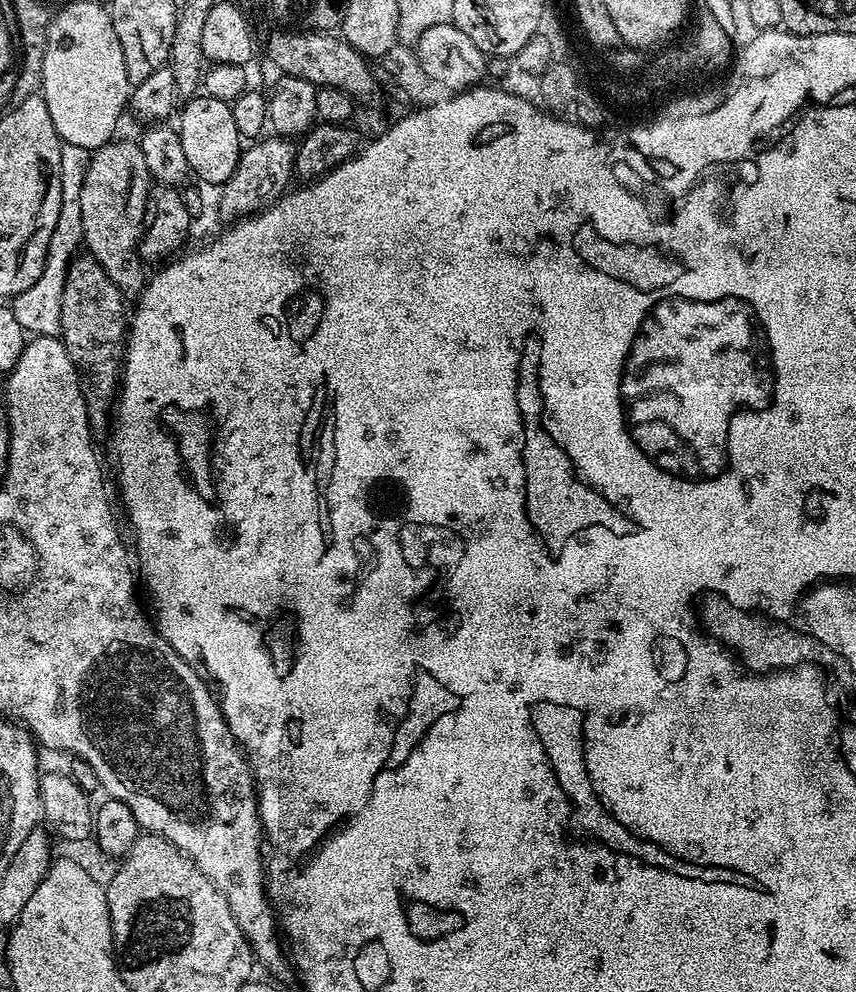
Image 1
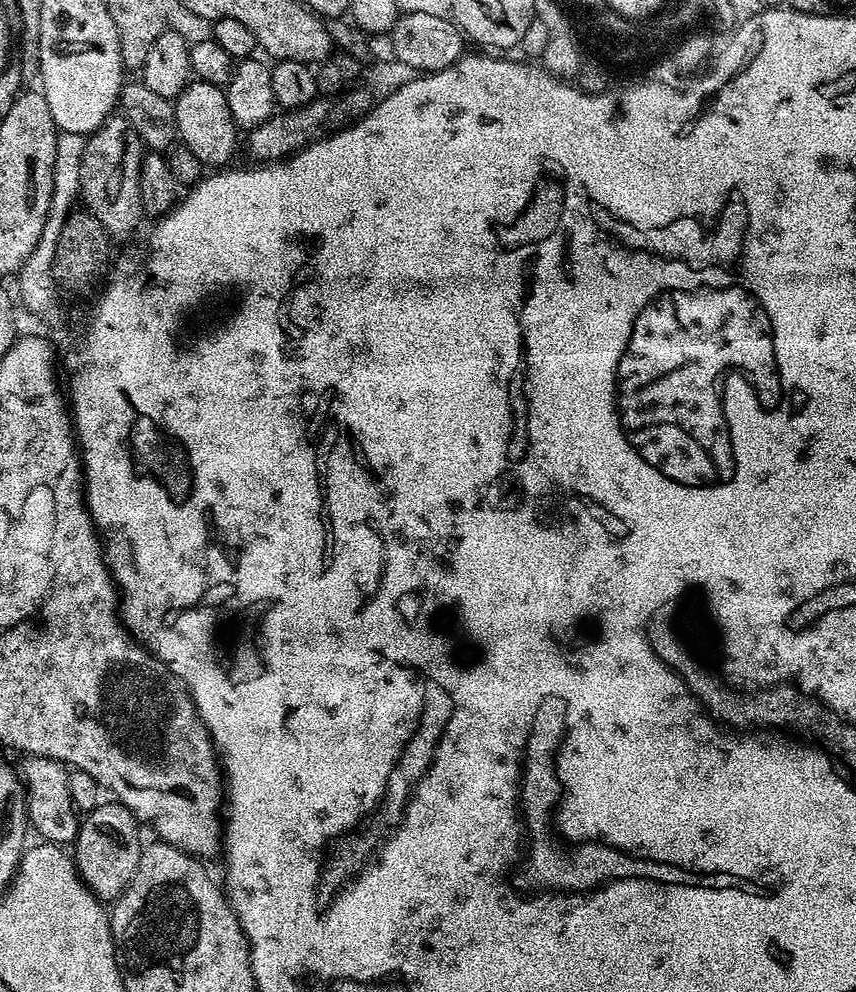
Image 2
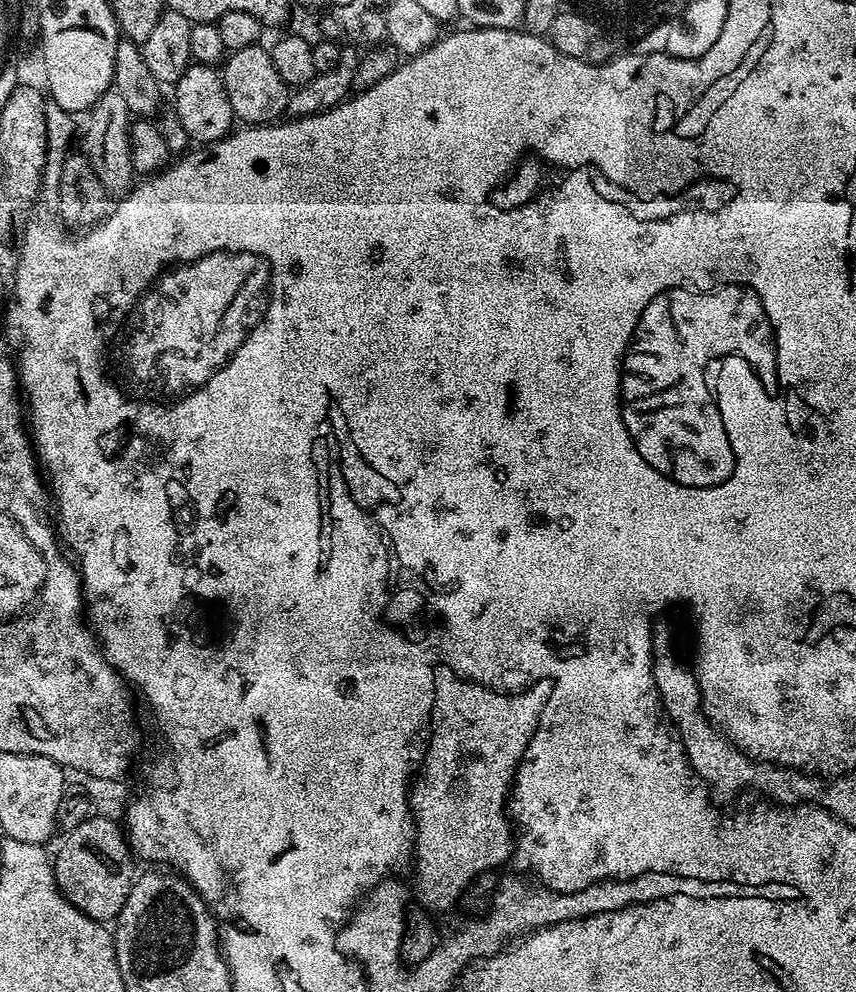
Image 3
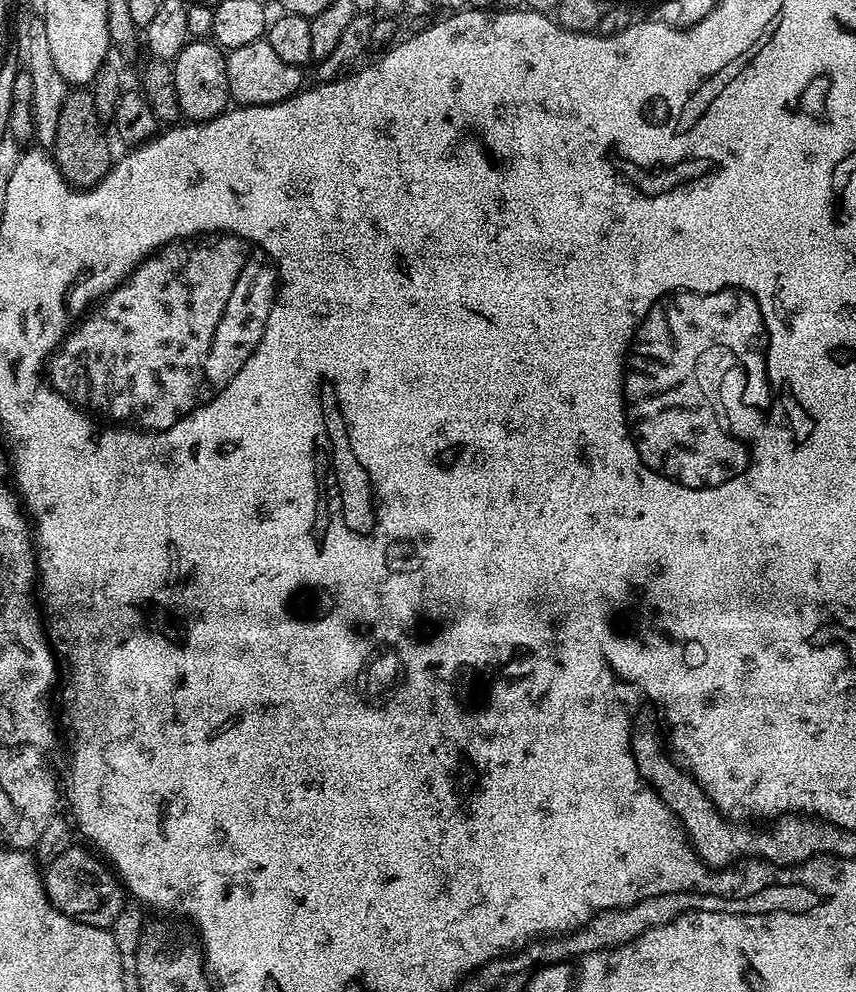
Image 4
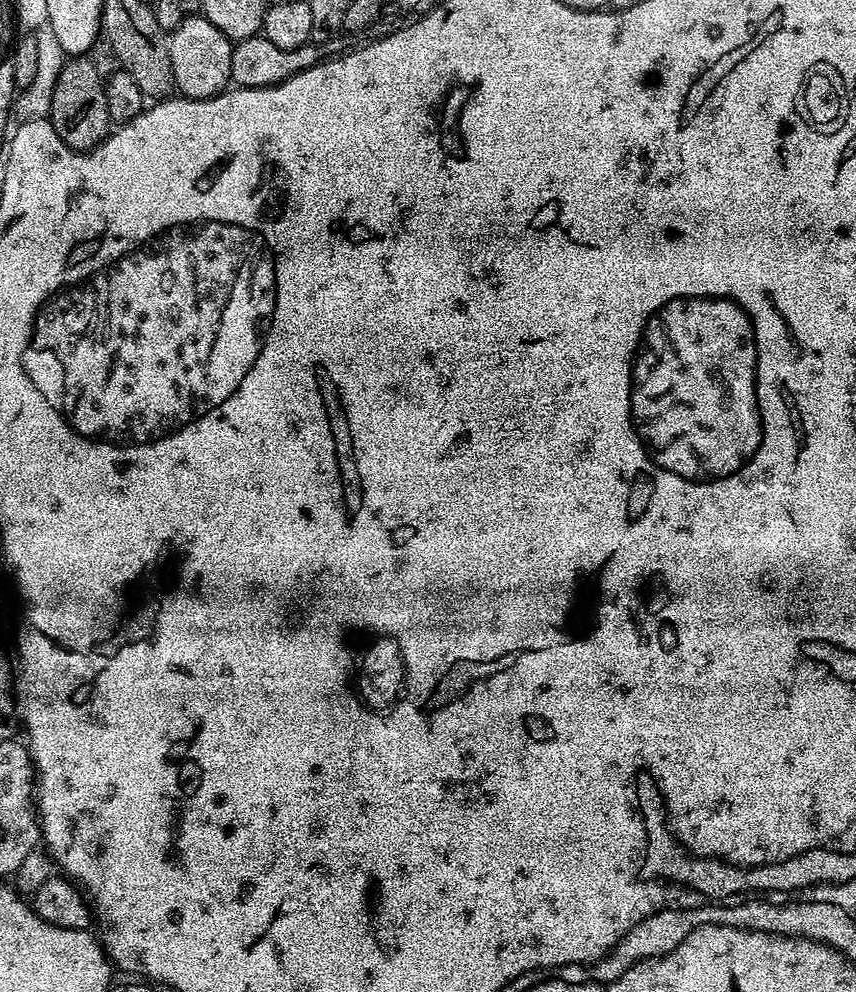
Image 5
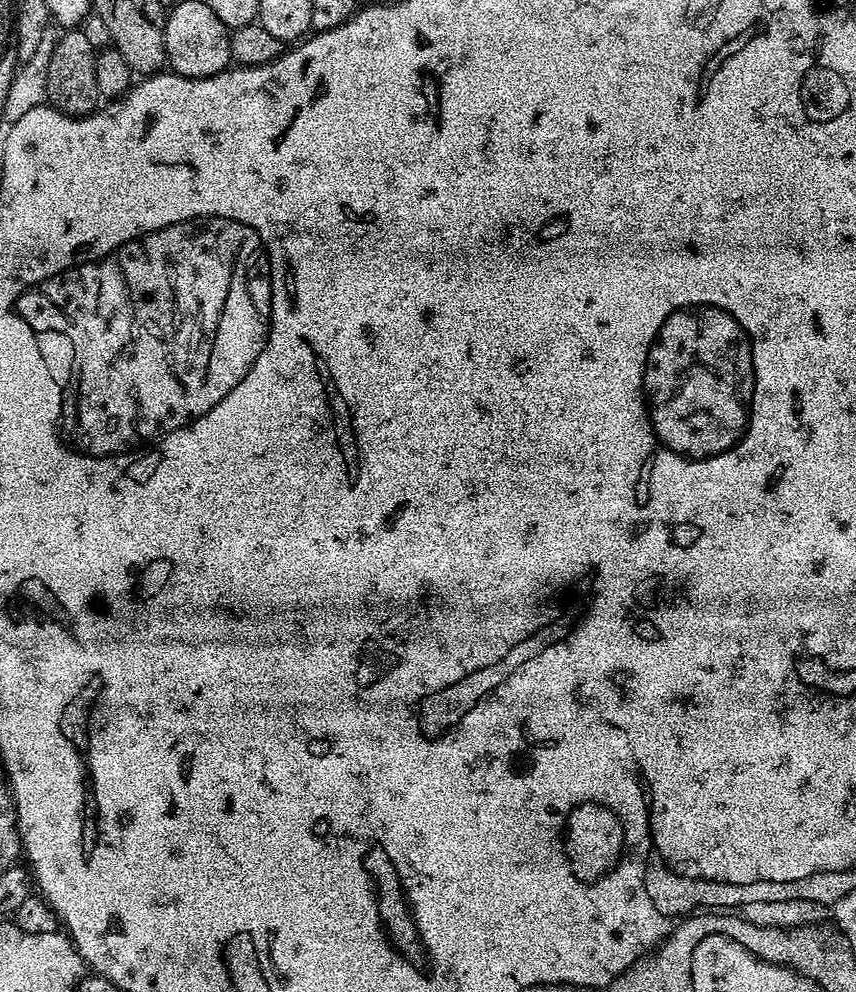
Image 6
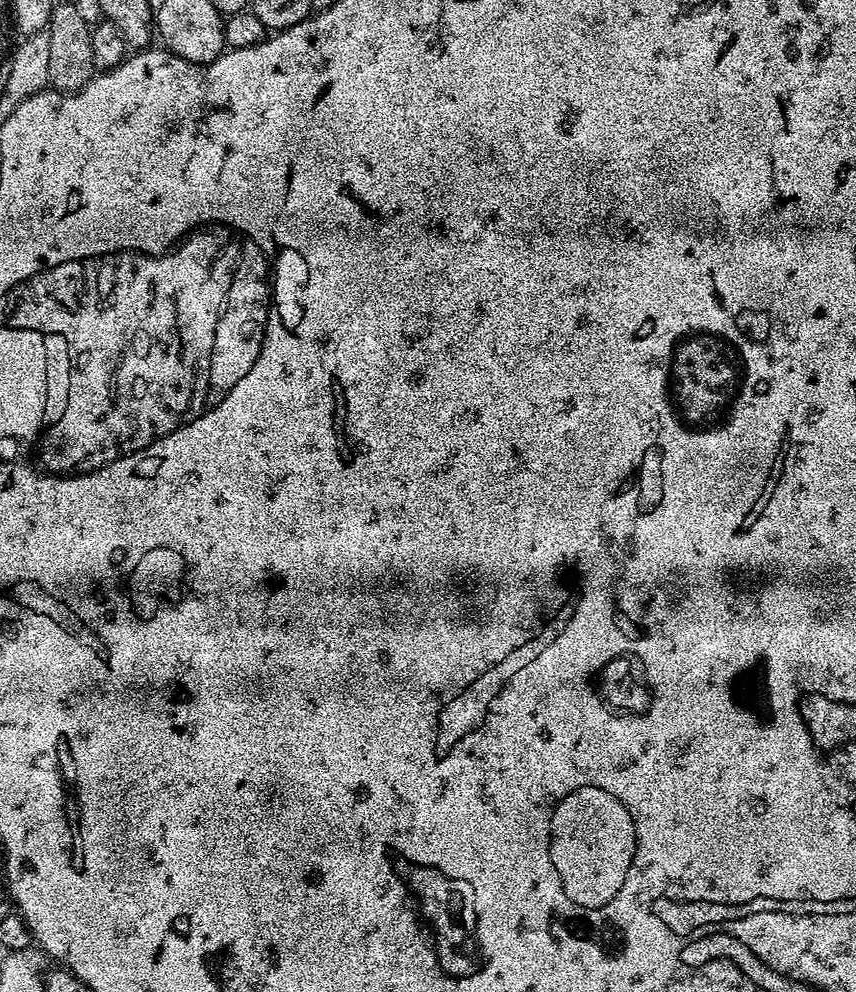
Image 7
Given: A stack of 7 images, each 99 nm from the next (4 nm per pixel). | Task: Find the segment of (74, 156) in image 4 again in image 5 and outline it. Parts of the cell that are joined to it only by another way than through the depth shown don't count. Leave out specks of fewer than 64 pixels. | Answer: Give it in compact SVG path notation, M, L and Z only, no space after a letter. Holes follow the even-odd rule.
M87 55L73 56L65 59L62 66L62 74L58 74L58 83L54 85L54 102L50 102L50 119L54 130L77 152L88 152L96 148L110 134L110 127L113 123L110 110L106 106L106 80L98 74L95 64Z

